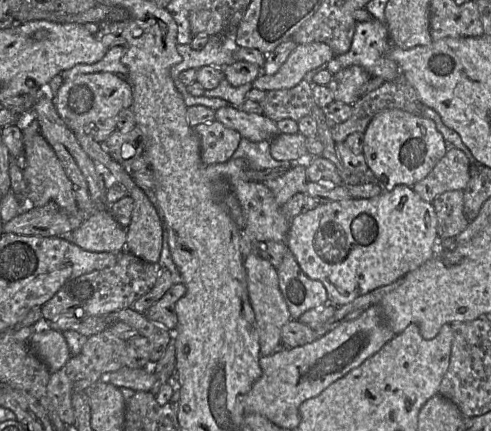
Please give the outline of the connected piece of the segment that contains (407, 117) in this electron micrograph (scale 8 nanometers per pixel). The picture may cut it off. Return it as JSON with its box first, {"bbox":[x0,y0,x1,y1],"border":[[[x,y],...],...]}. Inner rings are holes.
{"bbox":[363,109,448,191],"border":[[[400,109],[380,111],[364,132],[363,155],[384,191],[391,191],[397,185],[414,186],[429,174],[447,150],[448,143],[431,119]]]}

